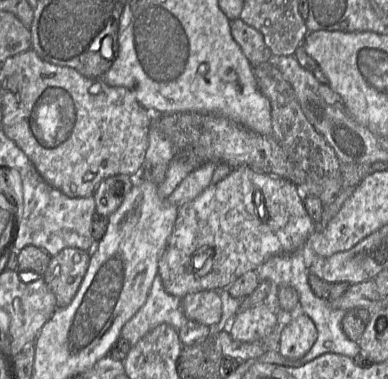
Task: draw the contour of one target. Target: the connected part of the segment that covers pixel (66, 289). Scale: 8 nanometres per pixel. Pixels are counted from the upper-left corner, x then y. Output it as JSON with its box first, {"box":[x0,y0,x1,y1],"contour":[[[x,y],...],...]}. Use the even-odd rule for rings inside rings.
{"box":[42,248,90,309],"contour":[[[65,248],[51,257],[42,275],[56,297],[57,309],[68,306],[78,290],[90,261],[90,254],[77,248]]]}

